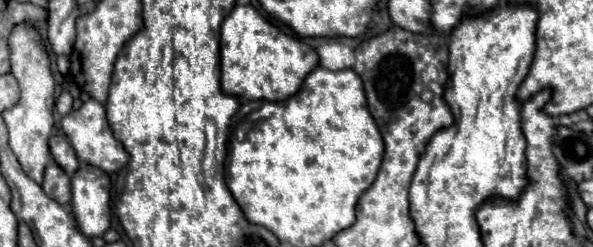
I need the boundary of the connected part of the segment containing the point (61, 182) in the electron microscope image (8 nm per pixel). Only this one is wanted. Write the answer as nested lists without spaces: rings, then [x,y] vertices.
[[[52,161],[46,167],[42,189],[50,199],[58,201],[60,205],[68,205],[72,199],[70,177],[64,171],[60,171],[60,167],[56,167],[56,163],[52,163]]]

